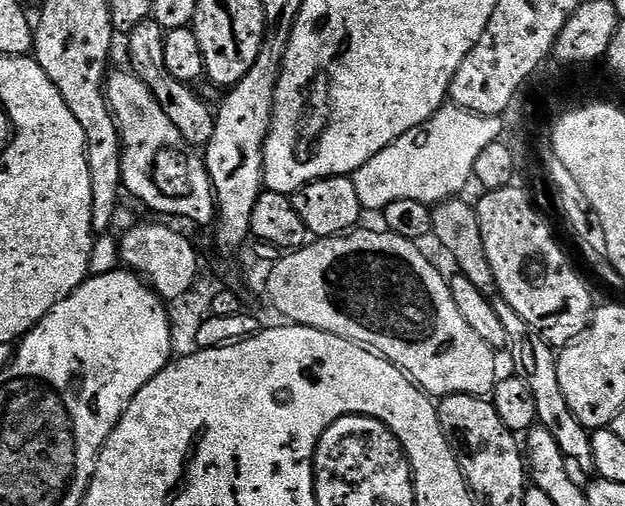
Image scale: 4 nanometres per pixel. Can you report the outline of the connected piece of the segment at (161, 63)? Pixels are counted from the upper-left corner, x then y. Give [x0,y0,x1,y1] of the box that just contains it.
[127,18,215,148]

